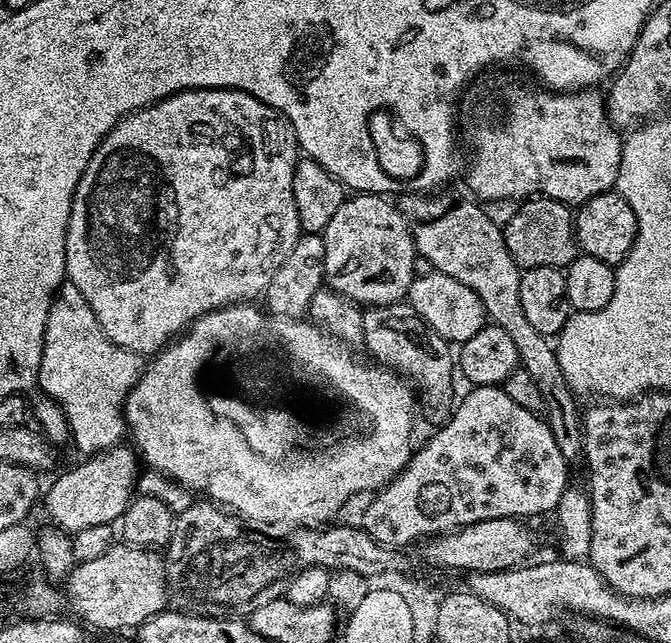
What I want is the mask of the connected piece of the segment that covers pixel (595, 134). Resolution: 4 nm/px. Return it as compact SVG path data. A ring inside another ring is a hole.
M512 76L484 79L477 79L467 85L462 96L462 111L458 116L458 132L462 137L463 147L465 144L469 152L467 191L477 201L520 202L525 198L542 195L569 206L579 206L591 196L615 189L624 145L621 133L608 118L606 100L601 93L599 96L596 90L541 90L539 87L531 88Z

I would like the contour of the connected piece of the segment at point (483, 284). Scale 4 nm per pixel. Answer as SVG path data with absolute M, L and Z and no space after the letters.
M448 190L404 196L398 200L398 207L404 213L404 219L412 230L412 239L416 242L416 255L431 261L435 271L450 278L458 278L462 286L470 286L470 290L474 290L478 298L482 298L487 319L510 334L511 341L517 346L519 367L524 368L530 378L534 378L534 383L542 394L543 411L548 425L552 427L554 442L558 442L558 450L562 451L562 456L569 462L574 462L583 455L584 450L582 408L576 405L579 404L577 397L572 395L562 374L562 366L558 366L556 349L549 337L538 334L538 330L534 330L534 326L526 322L520 293L522 270L506 250L501 225L496 225L480 209L483 207L475 199L444 191Z

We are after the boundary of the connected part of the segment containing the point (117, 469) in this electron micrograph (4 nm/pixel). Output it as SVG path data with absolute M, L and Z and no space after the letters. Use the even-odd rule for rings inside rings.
M115 446L108 448L105 452L97 452L89 455L81 462L77 468L72 468L69 472L64 472L48 488L48 493L43 493L42 508L48 511L48 516L53 525L64 529L69 534L74 534L78 530L86 530L86 526L102 526L103 524L115 525L128 509L128 501L133 499L136 488L136 464L138 456L131 447Z

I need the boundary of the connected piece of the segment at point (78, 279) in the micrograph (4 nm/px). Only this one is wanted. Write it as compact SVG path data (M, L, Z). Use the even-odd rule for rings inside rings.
M185 88L148 108L139 108L137 112L118 121L94 150L78 182L66 230L67 283L78 286L82 298L90 302L90 310L94 310L94 318L98 318L98 326L102 326L106 338L141 358L148 358L173 338L179 337L199 316L227 308L229 304L255 301L267 288L270 278L274 278L274 270L286 262L286 254L294 250L302 235L298 210L294 206L294 170L297 159L296 135L287 118L237 88ZM216 108L252 108L252 152L244 145L239 130Z

